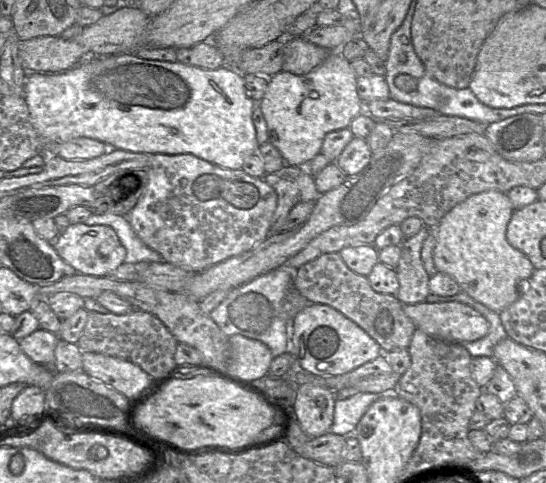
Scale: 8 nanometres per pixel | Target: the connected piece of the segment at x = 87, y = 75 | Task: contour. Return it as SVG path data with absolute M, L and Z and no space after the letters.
M133 53L93 56L67 71L58 73L29 72L24 85L23 97L29 110L31 122L38 135L43 139L43 153L45 153L45 147L48 148L52 144L86 137L103 142L109 147L109 149L118 149L130 151L132 153L144 154L191 154L219 167L238 170L242 168L246 158L257 153L259 148L259 144L256 139L256 130L252 121L252 114L257 103L246 93L244 75L236 69L228 66L222 66L216 70L207 70L180 62L142 59Z

